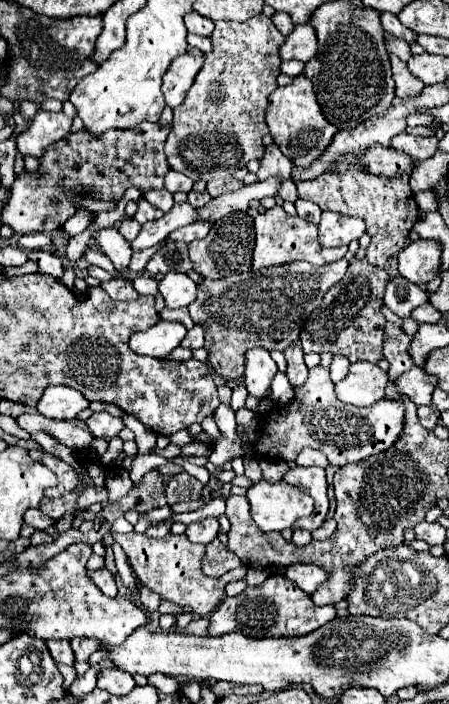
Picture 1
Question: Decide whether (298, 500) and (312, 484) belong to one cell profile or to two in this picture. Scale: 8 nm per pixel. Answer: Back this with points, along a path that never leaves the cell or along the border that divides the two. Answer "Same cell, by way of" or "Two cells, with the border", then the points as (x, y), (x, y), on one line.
Two cells, with the border (283, 480), (290, 485), (298, 487), (298, 489), (302, 489), (315, 501), (313, 514), (308, 518), (296, 521), (293, 529)

